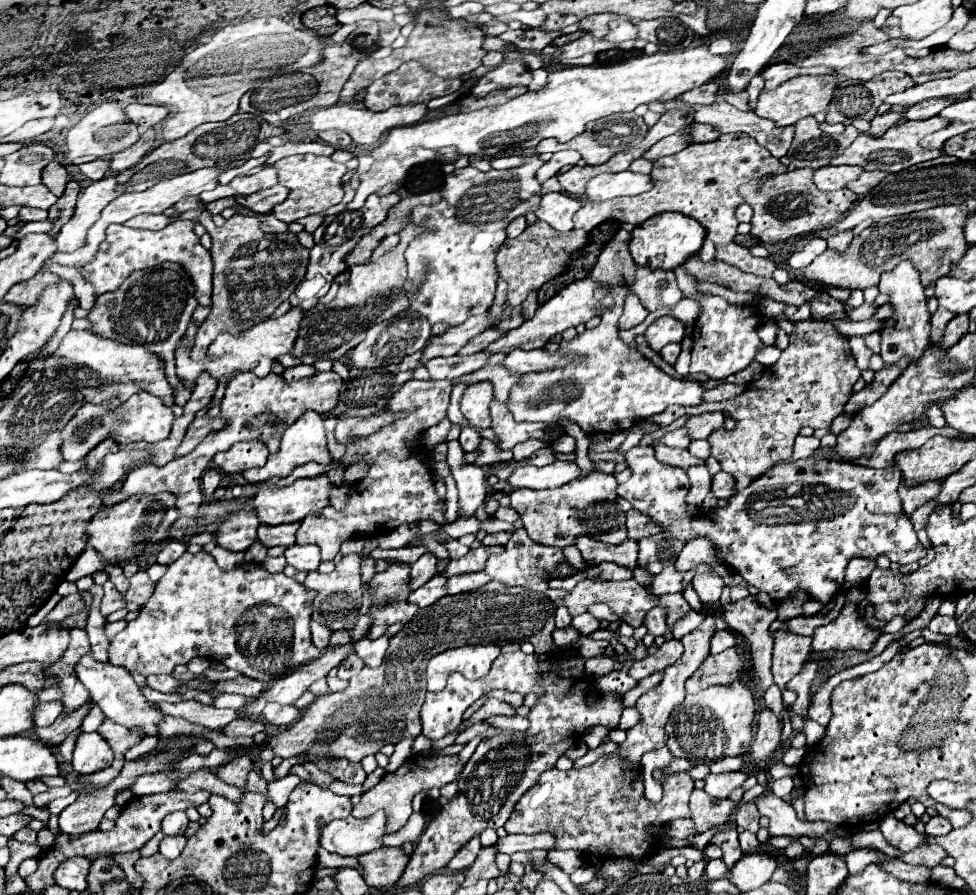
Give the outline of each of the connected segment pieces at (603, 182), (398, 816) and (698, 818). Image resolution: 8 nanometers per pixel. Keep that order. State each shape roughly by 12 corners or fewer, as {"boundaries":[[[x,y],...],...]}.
{"boundaries":[[[601,173],[587,183],[587,201],[641,195],[651,175]],[[411,755],[361,795],[353,817],[385,811],[387,833],[423,789],[459,777],[459,755]],[[695,788],[691,819],[697,831],[731,825],[737,805]]]}

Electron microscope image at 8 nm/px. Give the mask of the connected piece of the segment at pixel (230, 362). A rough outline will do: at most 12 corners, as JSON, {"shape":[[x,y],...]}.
{"shape":[[303,311],[267,319],[241,337],[221,333],[203,361],[175,351],[177,377],[251,371],[291,353]]}

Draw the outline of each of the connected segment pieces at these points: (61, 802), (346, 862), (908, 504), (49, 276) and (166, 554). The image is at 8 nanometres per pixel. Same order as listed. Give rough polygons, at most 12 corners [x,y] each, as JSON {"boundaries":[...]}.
{"boundaries":[[[78,792],[49,803],[49,811],[59,814],[76,801]],[[325,849],[317,851],[319,869],[353,867],[359,869],[357,857],[333,855]],[[941,483],[917,487],[899,485],[903,509],[911,515],[917,507],[939,495]],[[53,273],[15,283],[5,303],[29,307],[39,293],[57,281]],[[169,541],[157,563],[169,565],[187,551],[187,543]]]}

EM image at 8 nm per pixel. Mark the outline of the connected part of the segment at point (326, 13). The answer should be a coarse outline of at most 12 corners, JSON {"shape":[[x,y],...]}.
{"shape":[[331,5],[303,13],[303,25],[333,35],[341,23]]}

